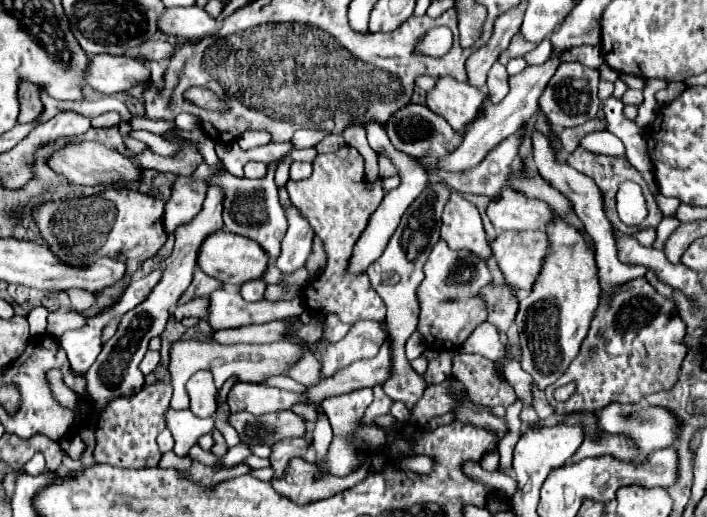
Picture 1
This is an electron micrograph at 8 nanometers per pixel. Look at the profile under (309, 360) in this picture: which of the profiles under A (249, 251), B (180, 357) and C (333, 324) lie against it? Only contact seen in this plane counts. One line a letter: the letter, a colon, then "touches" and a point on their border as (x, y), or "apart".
A: apart
B: touches (296, 361)
C: apart

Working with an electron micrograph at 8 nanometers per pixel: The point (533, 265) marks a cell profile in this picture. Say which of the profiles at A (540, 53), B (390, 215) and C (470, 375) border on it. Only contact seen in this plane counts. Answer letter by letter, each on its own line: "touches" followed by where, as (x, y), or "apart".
A: apart
B: apart
C: apart

